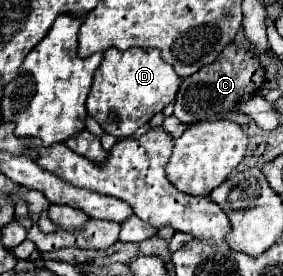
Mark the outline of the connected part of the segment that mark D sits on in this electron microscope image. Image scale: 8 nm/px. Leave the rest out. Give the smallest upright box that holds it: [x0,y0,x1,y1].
[86,49,178,139]

